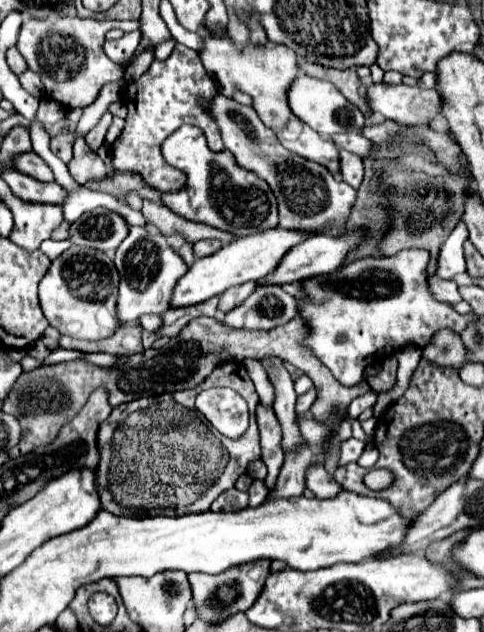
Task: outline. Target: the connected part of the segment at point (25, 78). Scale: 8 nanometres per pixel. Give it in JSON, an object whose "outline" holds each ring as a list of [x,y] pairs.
{"outline":[[[23,71],[21,75],[19,75],[19,83],[21,83],[21,87],[27,91],[27,93],[31,93],[31,95],[35,95],[35,97],[41,97],[43,95],[43,85],[39,83],[39,77],[33,73],[33,71]]]}

